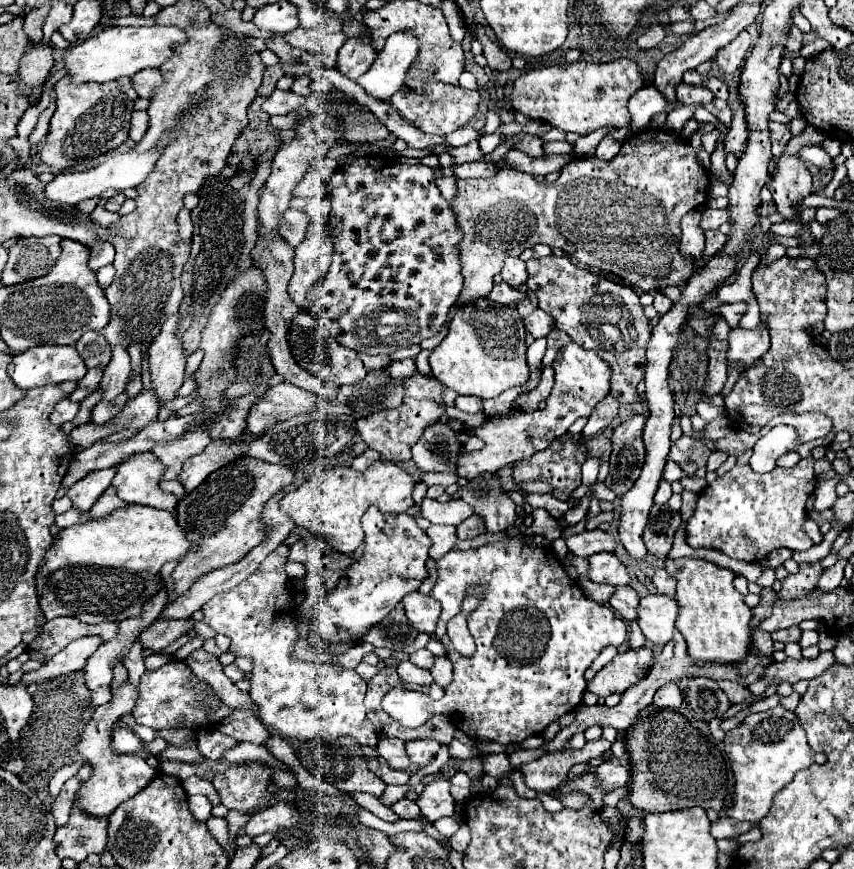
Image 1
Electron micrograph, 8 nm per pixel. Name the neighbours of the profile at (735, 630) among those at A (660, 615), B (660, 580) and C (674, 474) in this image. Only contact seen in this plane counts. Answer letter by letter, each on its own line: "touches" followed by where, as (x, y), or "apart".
A: touches (678, 609)
B: touches (673, 576)
C: apart

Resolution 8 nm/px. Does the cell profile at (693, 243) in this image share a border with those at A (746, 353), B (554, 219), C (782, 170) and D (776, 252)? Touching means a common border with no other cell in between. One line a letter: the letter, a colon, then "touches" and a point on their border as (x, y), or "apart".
A: apart
B: touches (681, 235)
C: apart
D: apart

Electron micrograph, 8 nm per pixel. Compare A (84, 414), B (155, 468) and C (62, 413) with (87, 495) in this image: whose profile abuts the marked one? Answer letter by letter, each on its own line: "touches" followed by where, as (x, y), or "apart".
A: apart
B: touches (114, 475)
C: apart

